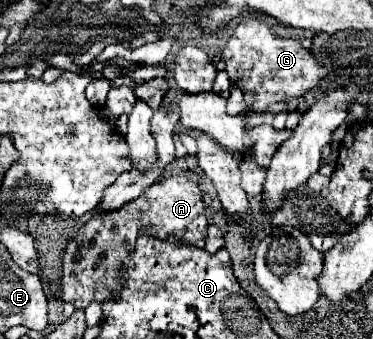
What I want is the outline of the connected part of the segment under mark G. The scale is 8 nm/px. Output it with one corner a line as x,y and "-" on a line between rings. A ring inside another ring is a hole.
246,18
238,24
238,32
228,40
226,50
222,52
222,60
226,62
230,82
244,94
254,96
254,100
246,100
250,110
266,110
274,102
300,98
330,74
330,70
320,64
312,52
302,46
300,40
278,38
264,22
256,18

